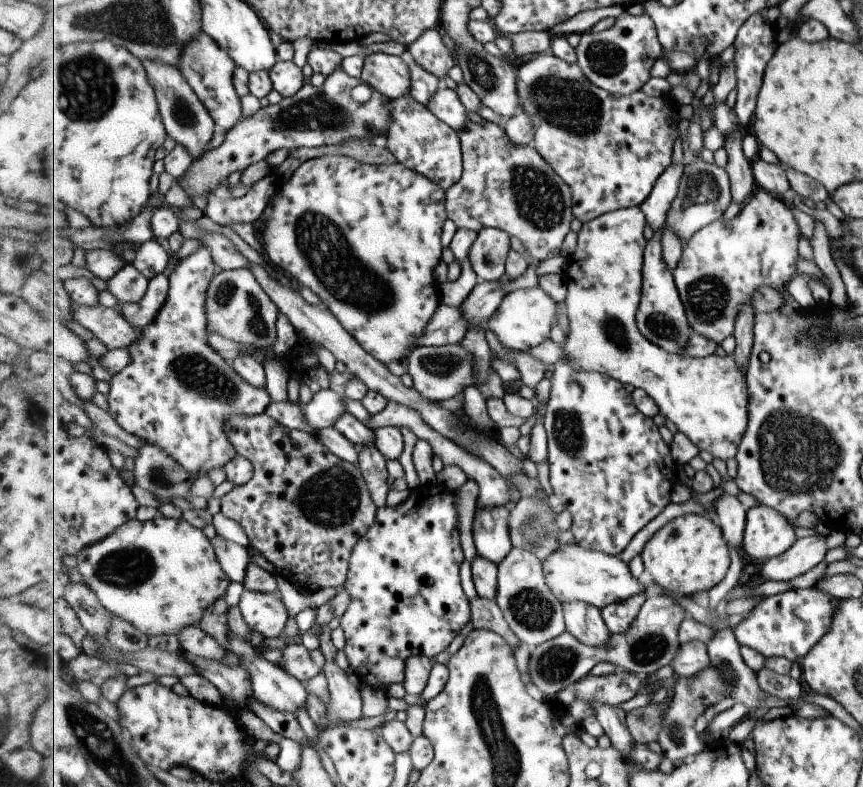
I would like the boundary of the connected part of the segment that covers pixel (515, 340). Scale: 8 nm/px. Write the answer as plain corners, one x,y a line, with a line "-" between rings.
542,287
527,288
509,293
499,306
498,312
495,312
485,326
506,348
527,352
549,339
555,314
557,302

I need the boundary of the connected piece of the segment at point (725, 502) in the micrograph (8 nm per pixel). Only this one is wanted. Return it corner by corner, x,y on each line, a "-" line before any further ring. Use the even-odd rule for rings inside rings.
722,494
715,500
715,512
723,526
727,542
736,550
743,550
747,516
740,499

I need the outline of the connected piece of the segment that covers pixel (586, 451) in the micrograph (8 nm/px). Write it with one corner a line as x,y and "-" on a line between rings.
567,357
557,362
551,372
552,392
546,407
546,417
544,418
544,426
548,433
550,485
555,495
559,496
563,501
562,507
566,508
573,518
571,532
575,536
576,544
585,547
586,550
595,550
619,556
620,552
624,552
627,549
631,540
649,522
660,516
665,511
665,508
672,503
672,493
675,484
679,481
678,475
681,472
681,465
675,462
672,449
670,448
671,444
663,440
657,424
653,422
651,417
647,417
642,411
639,411
633,394
629,394
621,382
607,374
600,374
596,371
576,370

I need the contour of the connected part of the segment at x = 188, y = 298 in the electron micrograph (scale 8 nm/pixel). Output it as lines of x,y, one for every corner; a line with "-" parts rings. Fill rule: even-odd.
205,245
179,260
169,276
170,294
165,307
159,312
157,320
143,329
142,338
130,347
132,364
109,382
108,413
117,424
127,433
163,448
196,478
206,476
211,469
224,468
237,457
238,450
226,434
230,418
265,413
271,402
266,388
251,386
230,366
227,354
215,352
207,344
206,299
210,283
218,272
212,253

